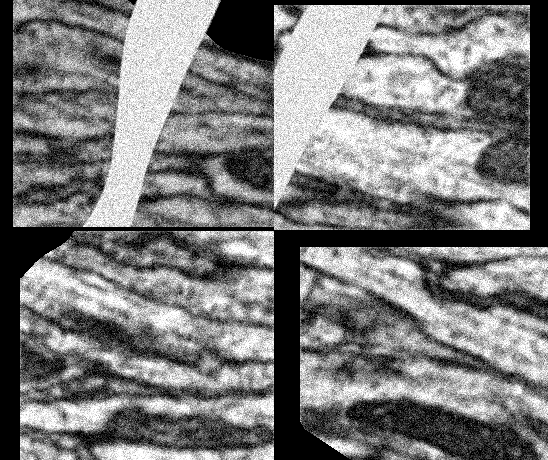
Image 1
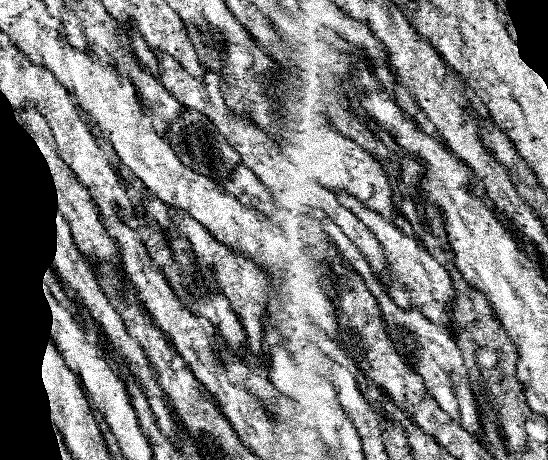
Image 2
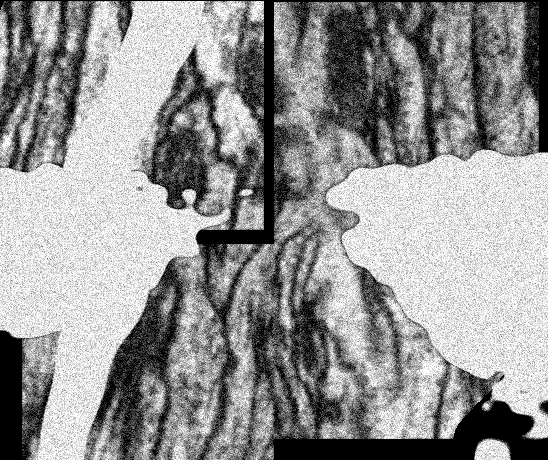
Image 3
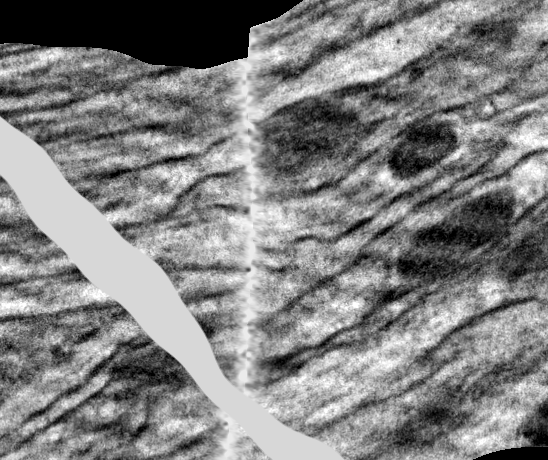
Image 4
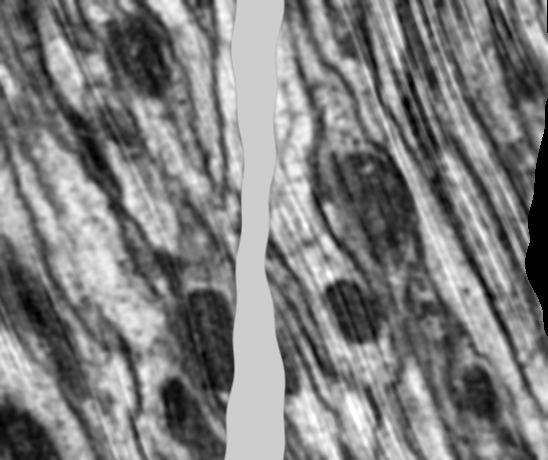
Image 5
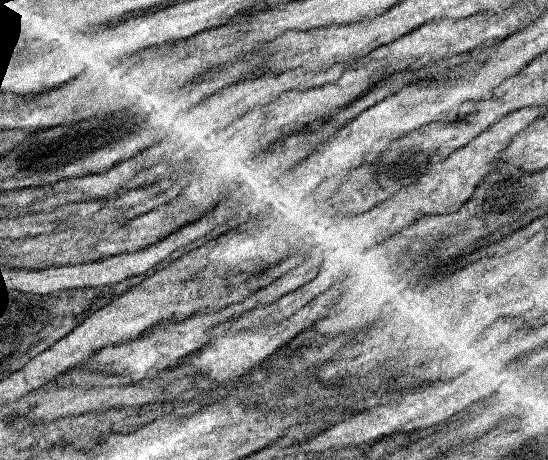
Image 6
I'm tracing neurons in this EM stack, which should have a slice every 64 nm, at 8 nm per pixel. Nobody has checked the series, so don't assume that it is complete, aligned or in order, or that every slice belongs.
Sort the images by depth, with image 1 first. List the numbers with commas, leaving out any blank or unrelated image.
1, 6, 2, 3, 4, 5

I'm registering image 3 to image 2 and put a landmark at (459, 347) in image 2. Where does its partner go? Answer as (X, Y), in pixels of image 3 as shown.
(354, 378)

